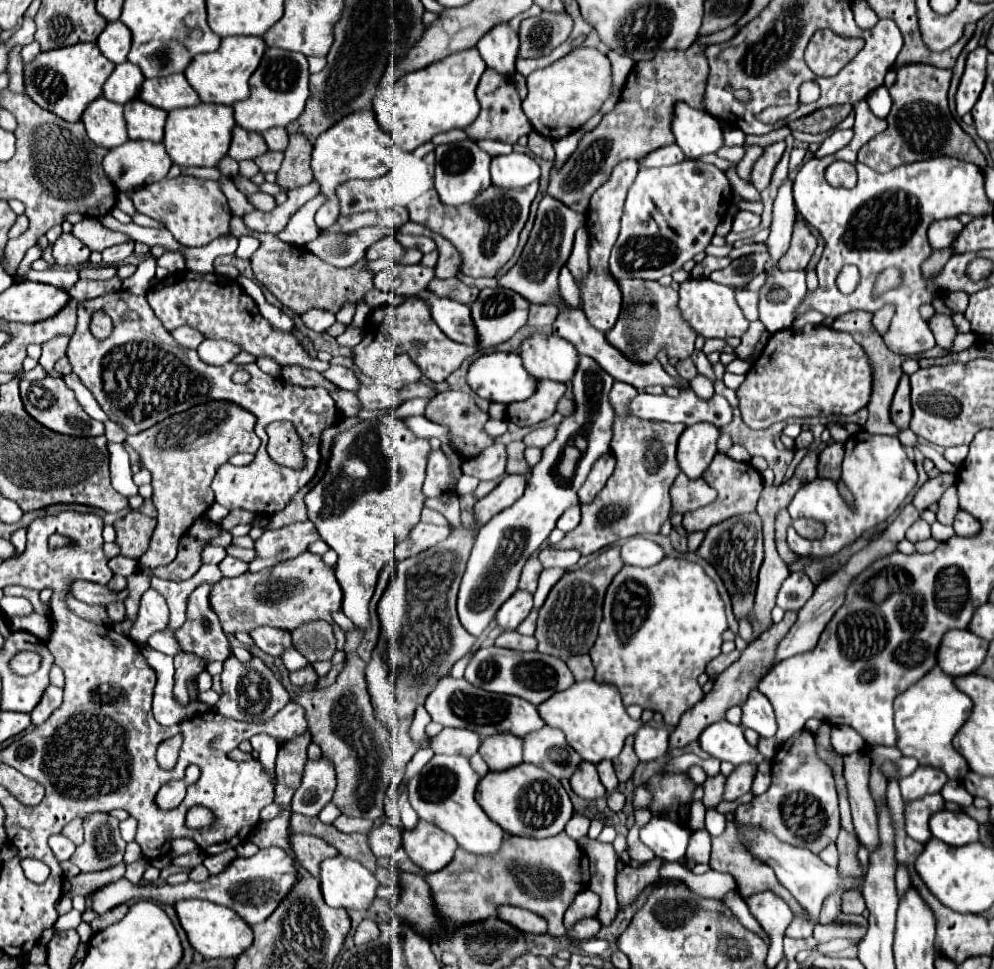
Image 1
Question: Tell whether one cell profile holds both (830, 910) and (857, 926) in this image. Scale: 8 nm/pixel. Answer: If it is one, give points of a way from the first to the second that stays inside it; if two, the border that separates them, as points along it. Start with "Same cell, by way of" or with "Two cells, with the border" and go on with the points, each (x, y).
Two cells, with the border (818, 921), (820, 924), (826, 925), (835, 922), (838, 919), (838, 916), (842, 913)

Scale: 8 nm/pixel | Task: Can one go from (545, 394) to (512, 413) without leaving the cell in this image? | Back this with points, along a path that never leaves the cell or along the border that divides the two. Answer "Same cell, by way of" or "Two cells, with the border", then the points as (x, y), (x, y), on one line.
Same cell, by way of (528, 404)

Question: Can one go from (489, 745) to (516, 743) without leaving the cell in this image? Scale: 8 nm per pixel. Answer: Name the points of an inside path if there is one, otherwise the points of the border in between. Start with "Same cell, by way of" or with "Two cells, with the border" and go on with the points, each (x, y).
Same cell, by way of (503, 737)

